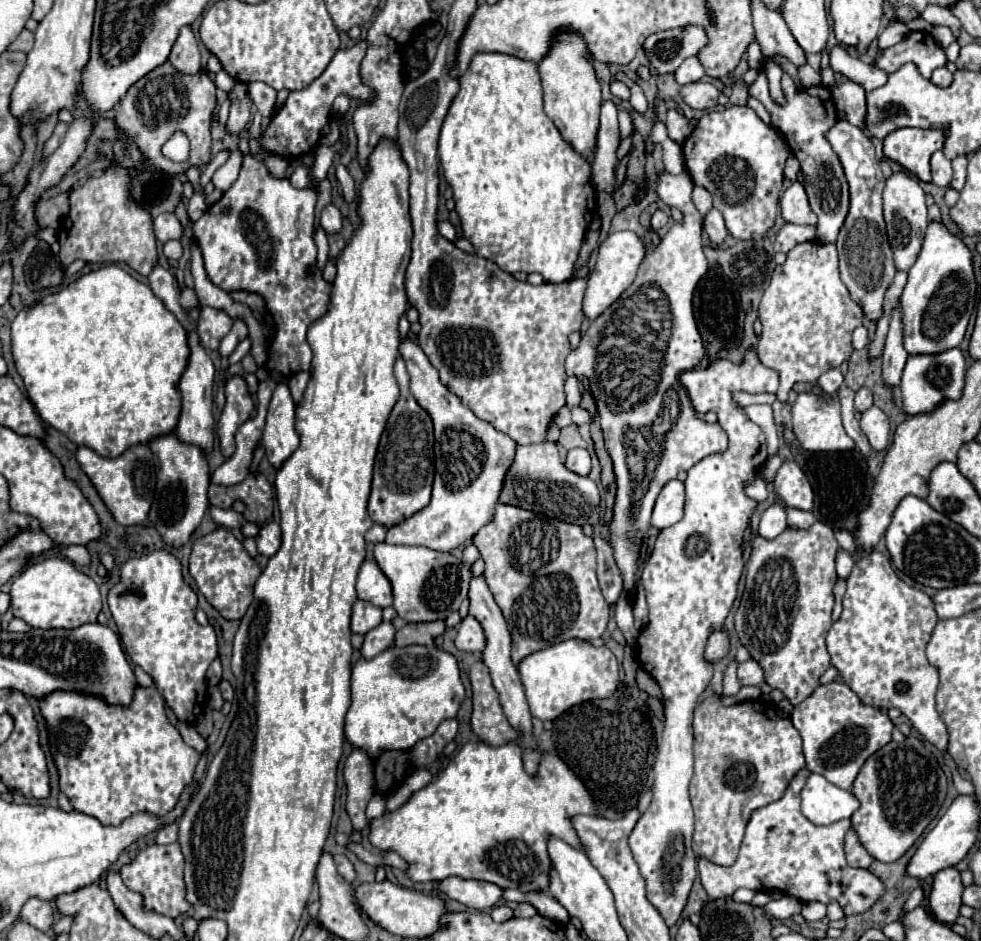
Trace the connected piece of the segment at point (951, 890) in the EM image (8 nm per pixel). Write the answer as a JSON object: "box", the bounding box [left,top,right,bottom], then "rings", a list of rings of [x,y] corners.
{"box":[927,867,963,925],"rings":[[[955,867],[939,871],[933,877],[931,893],[927,895],[929,911],[933,913],[933,917],[941,923],[949,923],[949,925],[955,923],[955,919],[959,917],[961,893],[963,893],[963,885],[959,871]]]}

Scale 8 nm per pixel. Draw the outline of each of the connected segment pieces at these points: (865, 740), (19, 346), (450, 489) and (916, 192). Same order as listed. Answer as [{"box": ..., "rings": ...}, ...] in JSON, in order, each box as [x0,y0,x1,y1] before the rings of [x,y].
[{"box":[791,679,893,791],"rings":[[[839,679],[819,685],[803,703],[793,709],[791,721],[801,733],[807,769],[811,773],[821,773],[827,781],[847,791],[851,789],[853,779],[867,757],[891,741],[893,729],[891,719],[883,711],[863,705],[859,697]]]},{"box":[11,265,189,457],"rings":[[[105,265],[97,271],[89,271],[87,275],[81,275],[79,279],[71,281],[67,287],[63,287],[57,293],[45,295],[41,301],[37,301],[33,307],[25,307],[19,311],[19,315],[11,323],[11,351],[15,359],[17,373],[21,375],[27,395],[31,403],[35,405],[39,417],[53,429],[65,433],[73,443],[83,445],[99,453],[101,457],[119,457],[127,447],[147,443],[151,437],[159,437],[159,433],[171,433],[171,429],[177,427],[179,413],[181,413],[181,393],[177,389],[177,383],[181,379],[181,373],[187,365],[189,357],[189,345],[187,345],[187,333],[179,325],[177,317],[165,309],[165,305],[153,295],[151,287],[131,277],[125,269],[119,265]]]},{"box":[387,339,517,551],"rings":[[[413,339],[403,341],[399,353],[407,363],[411,395],[433,421],[435,483],[431,503],[403,523],[391,527],[387,531],[387,543],[425,545],[435,551],[453,551],[493,519],[505,475],[515,459],[517,443],[509,435],[497,431],[491,423],[477,419],[475,413],[439,381],[437,369]]]},{"box":[883,173,929,269],"rings":[[[893,173],[883,189],[883,215],[887,225],[887,237],[893,251],[895,267],[897,269],[911,269],[911,265],[917,261],[917,255],[921,251],[921,243],[929,225],[927,217],[927,205],[925,205],[925,193],[915,177],[909,173]]]}]

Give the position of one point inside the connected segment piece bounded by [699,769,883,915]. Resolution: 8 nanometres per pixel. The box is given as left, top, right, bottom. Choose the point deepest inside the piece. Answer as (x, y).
(807, 861)

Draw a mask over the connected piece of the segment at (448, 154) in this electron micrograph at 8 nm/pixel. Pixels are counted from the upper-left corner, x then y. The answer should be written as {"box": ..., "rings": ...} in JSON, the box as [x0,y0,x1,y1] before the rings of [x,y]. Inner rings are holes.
{"box":[439,53,595,283],"rings":[[[477,53],[473,57],[469,69],[459,77],[459,83],[461,83],[461,89],[459,89],[457,97],[453,99],[449,113],[447,113],[443,127],[441,127],[439,159],[441,159],[441,167],[443,167],[443,177],[453,189],[455,211],[461,219],[463,237],[475,247],[477,257],[485,257],[485,259],[495,261],[507,273],[517,273],[517,271],[539,273],[549,283],[569,281],[573,277],[575,263],[579,259],[579,251],[581,251],[585,233],[589,229],[589,223],[595,217],[595,191],[591,185],[589,163],[571,149],[571,145],[561,137],[561,133],[557,131],[553,121],[543,111],[543,93],[541,93],[541,81],[539,81],[537,65],[533,61],[525,61],[525,59],[503,55],[503,53]]]}

